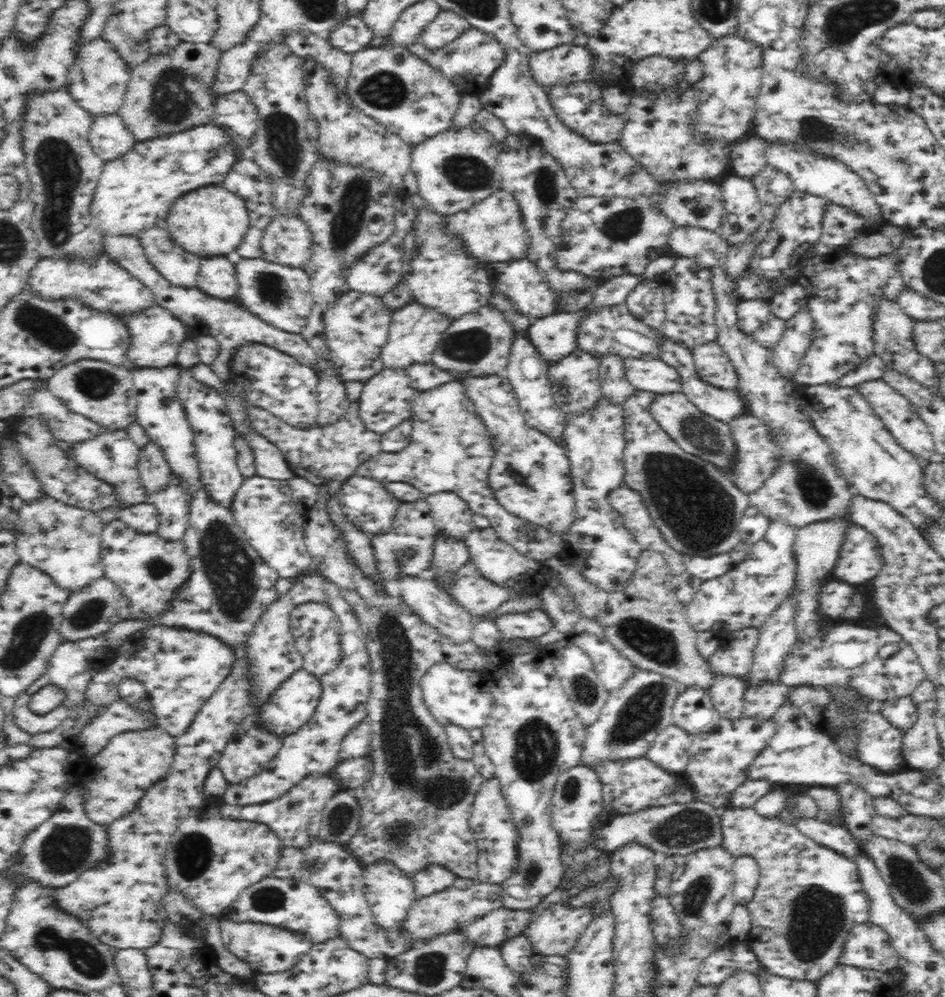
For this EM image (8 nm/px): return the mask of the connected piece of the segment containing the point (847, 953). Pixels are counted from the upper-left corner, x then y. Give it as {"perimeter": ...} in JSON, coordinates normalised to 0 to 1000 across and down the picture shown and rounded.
{"perimeter":[[[921,924],[904,928],[897,935],[887,965],[931,975],[951,971],[950,958],[942,947],[942,940]]]}

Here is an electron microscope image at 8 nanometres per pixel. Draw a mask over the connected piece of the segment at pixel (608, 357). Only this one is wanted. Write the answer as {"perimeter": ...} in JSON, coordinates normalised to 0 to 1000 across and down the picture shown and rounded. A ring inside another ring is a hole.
{"perimeter":[[[639,355],[633,360],[637,396],[646,403],[657,406],[672,393],[671,387],[661,378],[660,358],[653,355]]]}

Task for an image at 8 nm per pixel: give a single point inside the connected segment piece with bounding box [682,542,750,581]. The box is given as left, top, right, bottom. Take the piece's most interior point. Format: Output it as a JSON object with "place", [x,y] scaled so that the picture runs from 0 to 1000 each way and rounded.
{"place":[754,568]}

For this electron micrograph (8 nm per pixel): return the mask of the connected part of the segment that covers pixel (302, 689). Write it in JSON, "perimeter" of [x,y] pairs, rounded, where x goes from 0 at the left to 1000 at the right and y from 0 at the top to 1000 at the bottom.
{"perimeter":[[[316,671],[307,677],[303,684],[296,686],[296,690],[276,708],[275,727],[281,729],[286,735],[301,738],[313,734],[317,728],[327,725],[341,698],[341,686],[337,679]]]}

